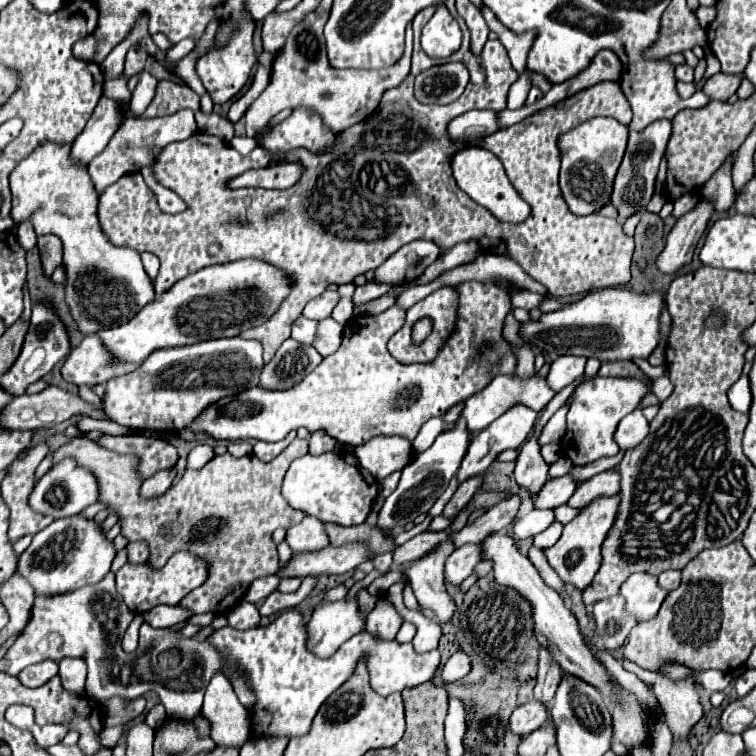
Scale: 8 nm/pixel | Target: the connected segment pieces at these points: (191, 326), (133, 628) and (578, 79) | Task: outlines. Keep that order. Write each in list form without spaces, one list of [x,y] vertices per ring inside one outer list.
[[[241,259],[223,265],[209,265],[177,281],[167,295],[145,305],[131,321],[119,327],[97,331],[103,345],[115,359],[141,363],[153,351],[165,347],[193,345],[205,339],[235,337],[241,331],[265,323],[287,297],[287,275],[259,259]]]
[[[135,615],[133,623],[129,625],[129,629],[125,631],[125,637],[123,637],[123,649],[125,649],[127,653],[131,653],[131,651],[137,649],[137,633],[139,633],[139,625],[141,625],[141,617]]]
[[[599,51],[595,55],[595,59],[589,63],[589,67],[585,67],[579,75],[575,75],[571,81],[569,81],[569,87],[571,87],[571,95],[585,89],[585,87],[591,87],[599,81],[611,81],[611,79],[619,79],[621,77],[621,71],[623,71],[623,65],[619,63],[619,57],[613,53],[613,51]]]

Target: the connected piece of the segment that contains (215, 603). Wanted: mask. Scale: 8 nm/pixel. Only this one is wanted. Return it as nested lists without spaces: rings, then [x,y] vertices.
[[[75,437],[49,455],[53,465],[63,459],[75,459],[95,475],[99,483],[99,503],[107,505],[109,513],[117,513],[121,535],[127,541],[145,541],[149,545],[149,565],[153,569],[163,567],[177,551],[191,551],[199,555],[199,559],[207,559],[207,579],[203,587],[197,587],[179,603],[179,607],[187,607],[187,611],[197,615],[229,613],[243,601],[247,587],[255,579],[277,573],[277,549],[271,533],[279,527],[289,529],[307,517],[307,513],[295,511],[281,497],[281,483],[289,465],[297,457],[307,455],[307,439],[295,439],[269,463],[255,455],[235,459],[225,453],[213,457],[199,471],[187,469],[183,477],[157,499],[139,497],[141,479],[135,471],[137,459],[97,447],[87,437]]]

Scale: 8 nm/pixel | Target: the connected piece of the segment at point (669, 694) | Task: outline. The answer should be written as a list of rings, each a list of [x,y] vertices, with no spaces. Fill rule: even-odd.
[[[623,657],[624,668],[639,675],[643,681],[649,681],[655,685],[655,691],[663,693],[659,703],[665,711],[665,717],[667,717],[667,725],[671,729],[671,735],[673,735],[673,741],[675,743],[681,743],[683,739],[689,737],[693,725],[703,717],[703,707],[699,703],[699,697],[693,689],[693,681],[687,679],[687,681],[671,681],[667,677],[642,669],[637,664],[629,661]]]

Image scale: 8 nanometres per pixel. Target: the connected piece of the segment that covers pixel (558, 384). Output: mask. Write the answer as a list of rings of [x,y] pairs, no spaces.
[[[577,355],[557,357],[551,363],[551,369],[549,369],[549,375],[547,375],[547,385],[555,392],[559,392],[563,387],[571,385],[575,379],[579,379],[583,375],[585,361],[587,359],[577,357]]]

